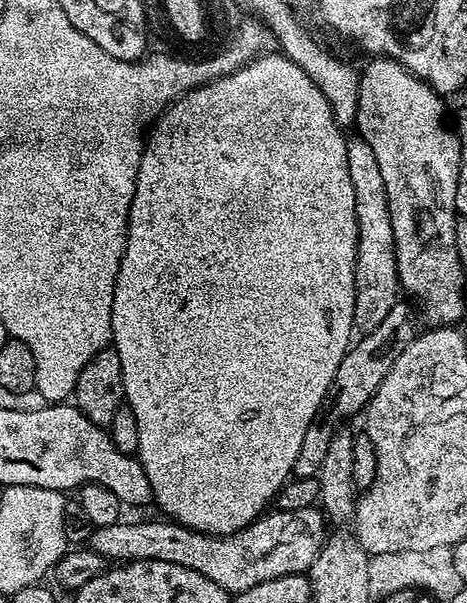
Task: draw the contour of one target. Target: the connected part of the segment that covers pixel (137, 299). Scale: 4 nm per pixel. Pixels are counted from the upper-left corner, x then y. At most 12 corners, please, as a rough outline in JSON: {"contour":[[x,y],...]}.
{"contour":[[280,52],[153,123],[111,300],[153,502],[235,534],[355,338]]}

